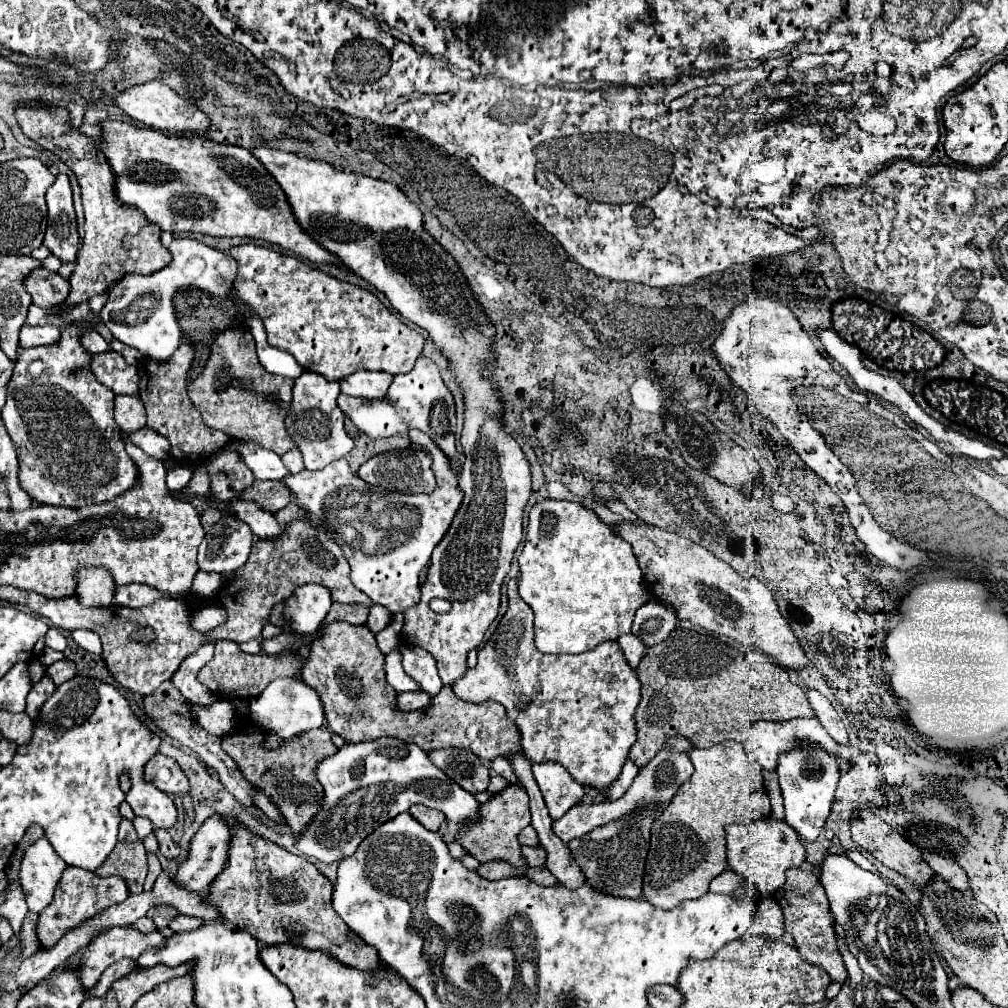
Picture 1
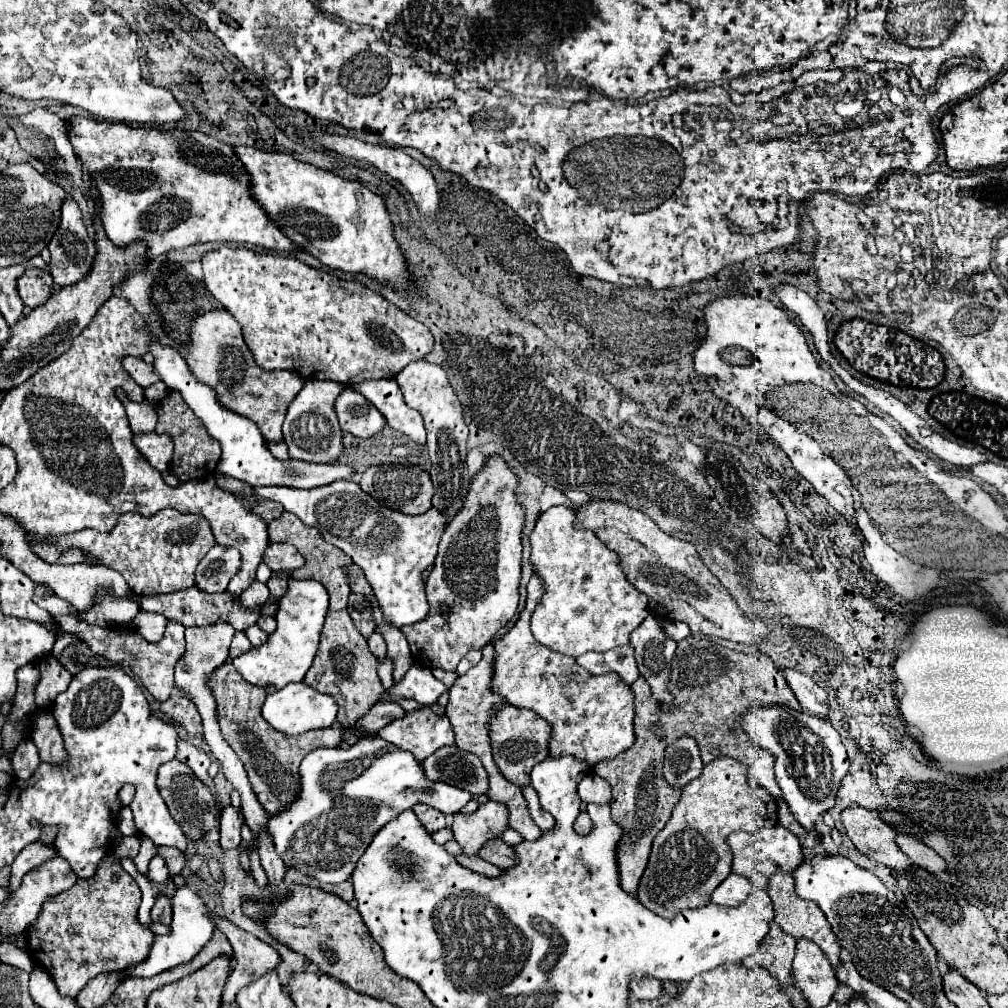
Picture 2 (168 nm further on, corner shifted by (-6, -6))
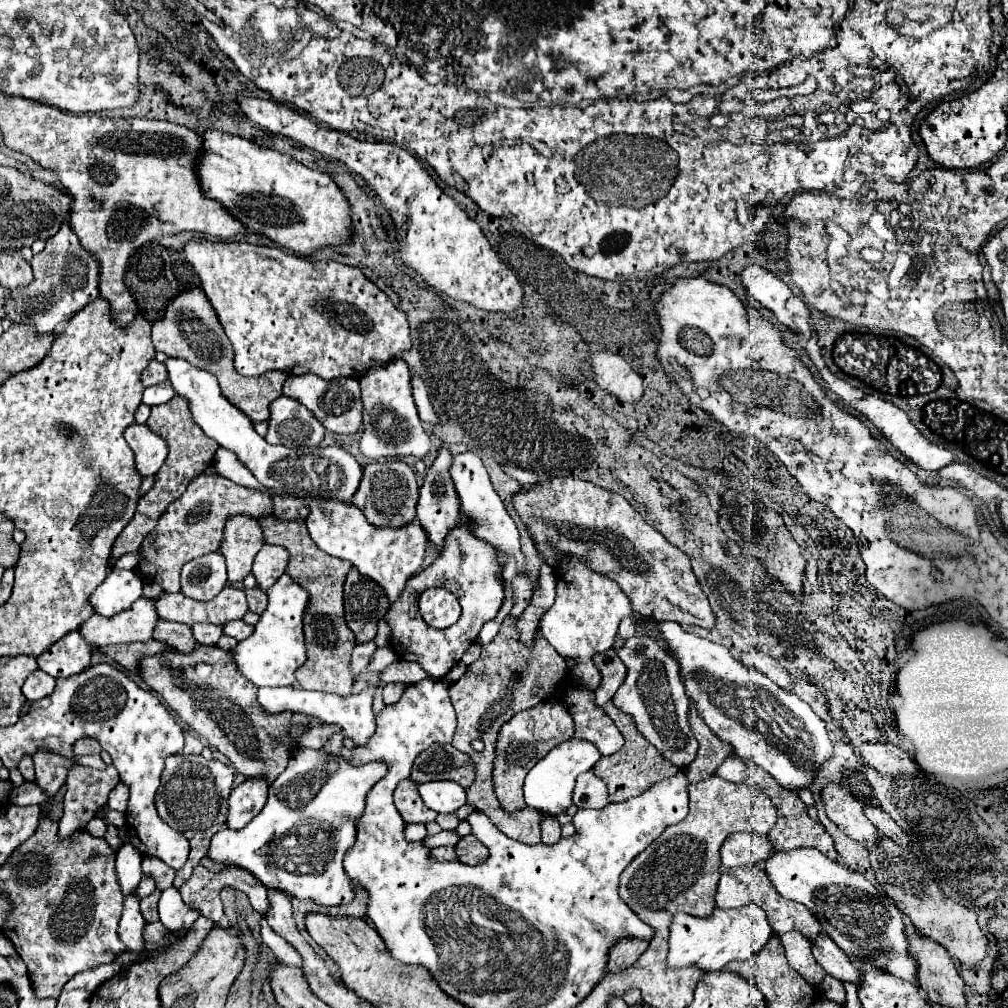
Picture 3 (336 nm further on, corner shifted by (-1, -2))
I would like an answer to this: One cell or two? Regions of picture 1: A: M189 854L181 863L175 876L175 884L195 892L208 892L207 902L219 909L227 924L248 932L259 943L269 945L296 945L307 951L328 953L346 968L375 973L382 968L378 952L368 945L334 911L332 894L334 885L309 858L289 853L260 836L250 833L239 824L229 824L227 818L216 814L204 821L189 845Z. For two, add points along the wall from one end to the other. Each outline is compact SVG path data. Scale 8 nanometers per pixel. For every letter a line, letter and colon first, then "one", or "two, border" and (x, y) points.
A: two, border (229, 824), (230, 843), (227, 862), (208, 885), (208, 891)

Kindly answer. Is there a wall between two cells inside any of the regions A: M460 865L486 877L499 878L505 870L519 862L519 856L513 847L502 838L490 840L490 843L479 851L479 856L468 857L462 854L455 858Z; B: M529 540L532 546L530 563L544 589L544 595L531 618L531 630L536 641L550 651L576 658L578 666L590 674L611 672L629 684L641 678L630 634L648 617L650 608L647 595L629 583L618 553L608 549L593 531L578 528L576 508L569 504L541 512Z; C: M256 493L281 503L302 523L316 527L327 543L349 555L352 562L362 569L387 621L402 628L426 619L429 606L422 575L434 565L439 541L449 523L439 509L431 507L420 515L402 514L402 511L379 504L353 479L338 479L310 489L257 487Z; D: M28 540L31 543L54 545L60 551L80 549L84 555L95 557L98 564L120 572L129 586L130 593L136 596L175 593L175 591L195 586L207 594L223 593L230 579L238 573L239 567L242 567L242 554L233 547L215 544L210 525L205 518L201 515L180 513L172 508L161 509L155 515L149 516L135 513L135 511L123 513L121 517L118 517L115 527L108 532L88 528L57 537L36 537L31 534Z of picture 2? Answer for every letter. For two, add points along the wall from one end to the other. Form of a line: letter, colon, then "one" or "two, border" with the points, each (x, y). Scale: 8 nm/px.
A: two, border (479, 857), (492, 863), (504, 870)
B: two, border (629, 643), (603, 651), (586, 651), (576, 658)
C: one
D: two, border (215, 544), (197, 563), (194, 572), (194, 583), (196, 585)

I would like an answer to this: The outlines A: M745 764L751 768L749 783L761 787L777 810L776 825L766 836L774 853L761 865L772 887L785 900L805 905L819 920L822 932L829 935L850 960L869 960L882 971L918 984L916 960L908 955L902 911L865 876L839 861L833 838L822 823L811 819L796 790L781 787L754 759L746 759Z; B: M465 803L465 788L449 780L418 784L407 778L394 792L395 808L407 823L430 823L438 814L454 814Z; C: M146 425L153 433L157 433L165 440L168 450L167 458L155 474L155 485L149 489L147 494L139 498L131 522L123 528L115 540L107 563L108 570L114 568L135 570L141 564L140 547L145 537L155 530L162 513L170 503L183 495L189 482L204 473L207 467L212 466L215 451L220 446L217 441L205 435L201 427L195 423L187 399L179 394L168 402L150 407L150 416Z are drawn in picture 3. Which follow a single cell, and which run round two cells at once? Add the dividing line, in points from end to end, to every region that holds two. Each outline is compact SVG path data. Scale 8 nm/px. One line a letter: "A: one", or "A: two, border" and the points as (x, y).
A: two, border (774, 851), (789, 850), (800, 846), (814, 847), (833, 861), (838, 861)
B: two, border (418, 784), (417, 790), (422, 802), (438, 813)
C: two, border (139, 550), (125, 553), (113, 565), (114, 567)

